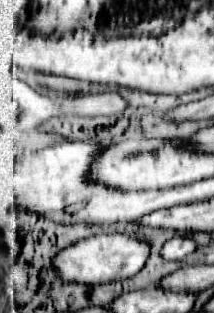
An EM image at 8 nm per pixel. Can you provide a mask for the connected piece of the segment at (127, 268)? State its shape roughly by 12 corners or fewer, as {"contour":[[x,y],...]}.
{"contour":[[127,233],[83,239],[53,265],[65,281],[99,285],[141,271],[151,243]]}

